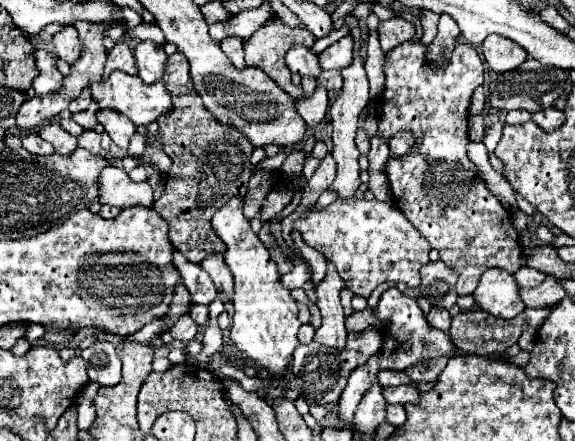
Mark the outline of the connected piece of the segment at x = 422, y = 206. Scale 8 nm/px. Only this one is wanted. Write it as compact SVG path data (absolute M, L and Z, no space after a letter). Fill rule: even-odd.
M457 38L451 60L443 68L433 68L427 62L425 54L427 46L421 40L407 40L405 44L399 44L397 48L385 52L385 90L379 98L379 136L389 142L391 134L407 130L415 138L413 148L405 156L389 156L385 174L389 178L395 204L401 208L401 212L405 212L411 224L429 240L431 248L439 250L441 260L457 272L457 294L469 296L473 294L473 288L477 288L481 272L485 272L487 268L503 268L513 274L521 266L521 244L519 234L511 224L511 212L503 208L503 204L491 194L485 180L479 176L477 166L467 156L467 118L471 94L479 84L483 84L483 62L477 50L463 38Z

